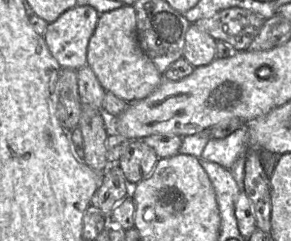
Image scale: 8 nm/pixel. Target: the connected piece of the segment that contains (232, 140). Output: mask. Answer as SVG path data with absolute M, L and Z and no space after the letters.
M248 125L222 139L210 139L201 158L231 169L236 160L248 152Z

